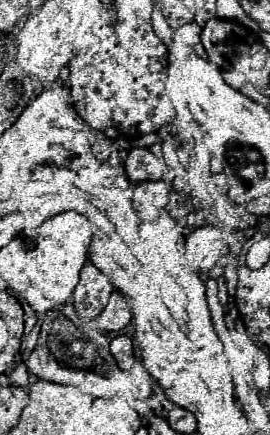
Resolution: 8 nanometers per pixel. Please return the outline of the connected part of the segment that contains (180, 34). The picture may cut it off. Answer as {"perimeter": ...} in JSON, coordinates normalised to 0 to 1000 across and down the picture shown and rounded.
{"perimeter":[[[726,51],[689,55],[689,60],[674,60],[674,64],[652,69],[652,87],[659,87],[667,97],[696,101],[696,106],[741,101],[741,83],[748,83],[748,64],[741,64]]]}

